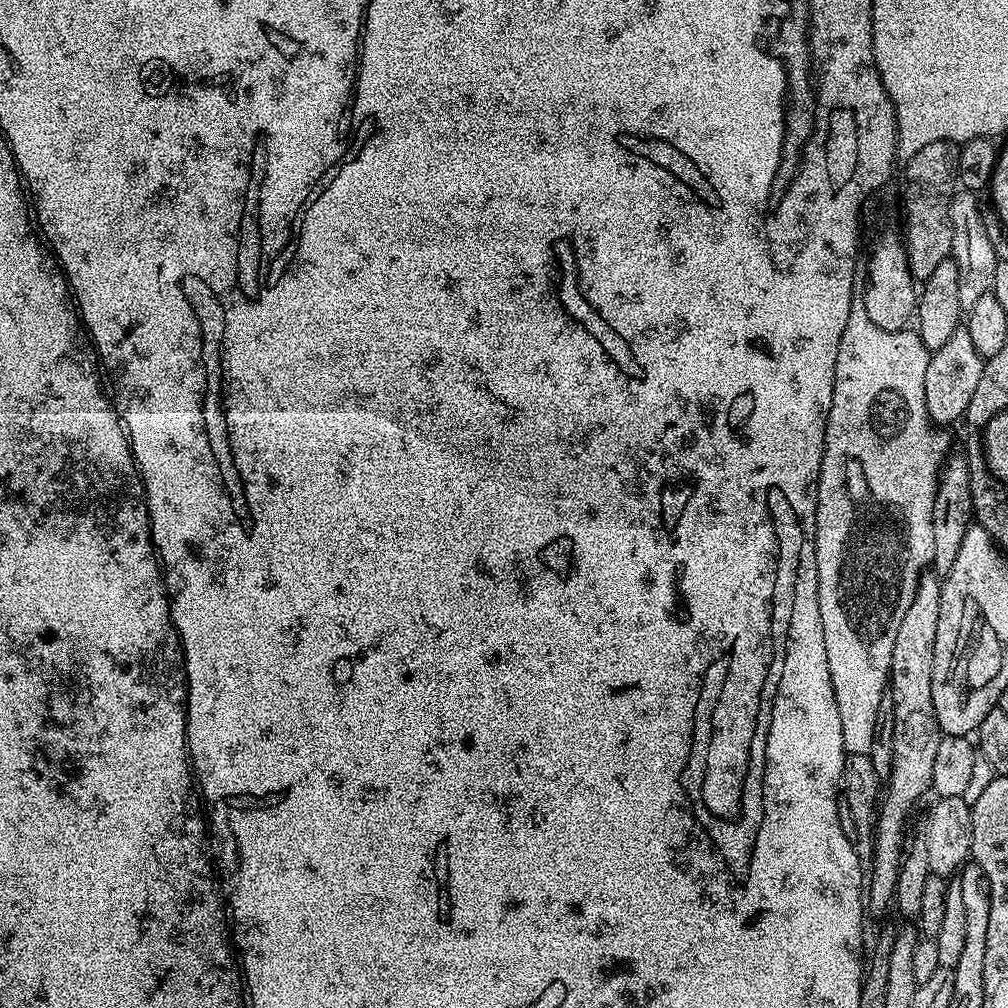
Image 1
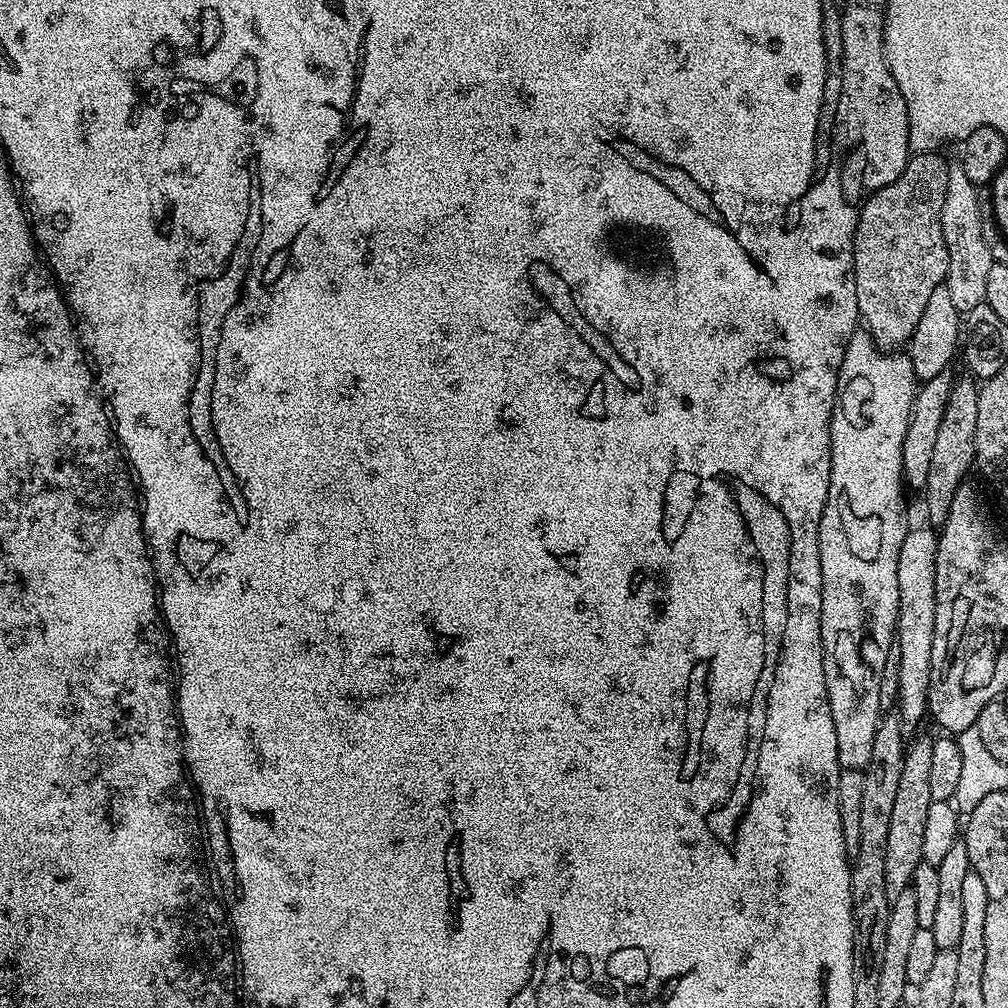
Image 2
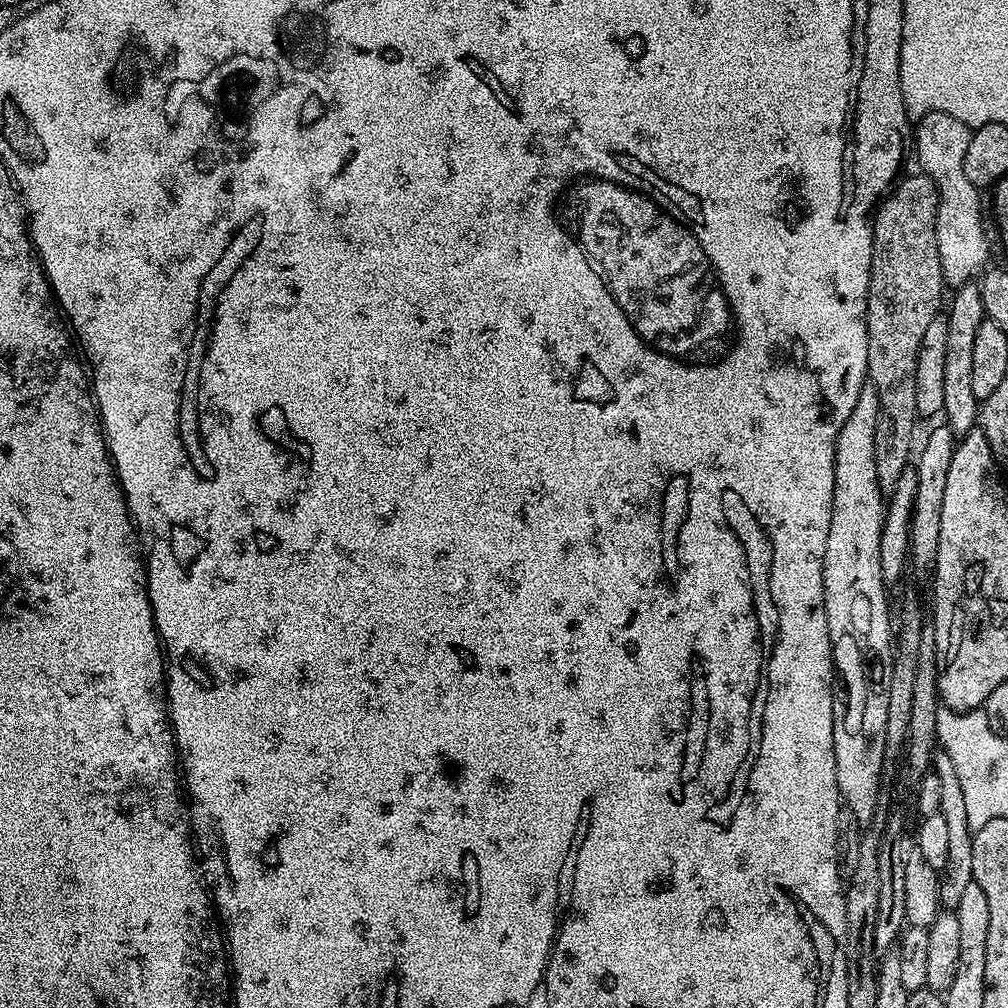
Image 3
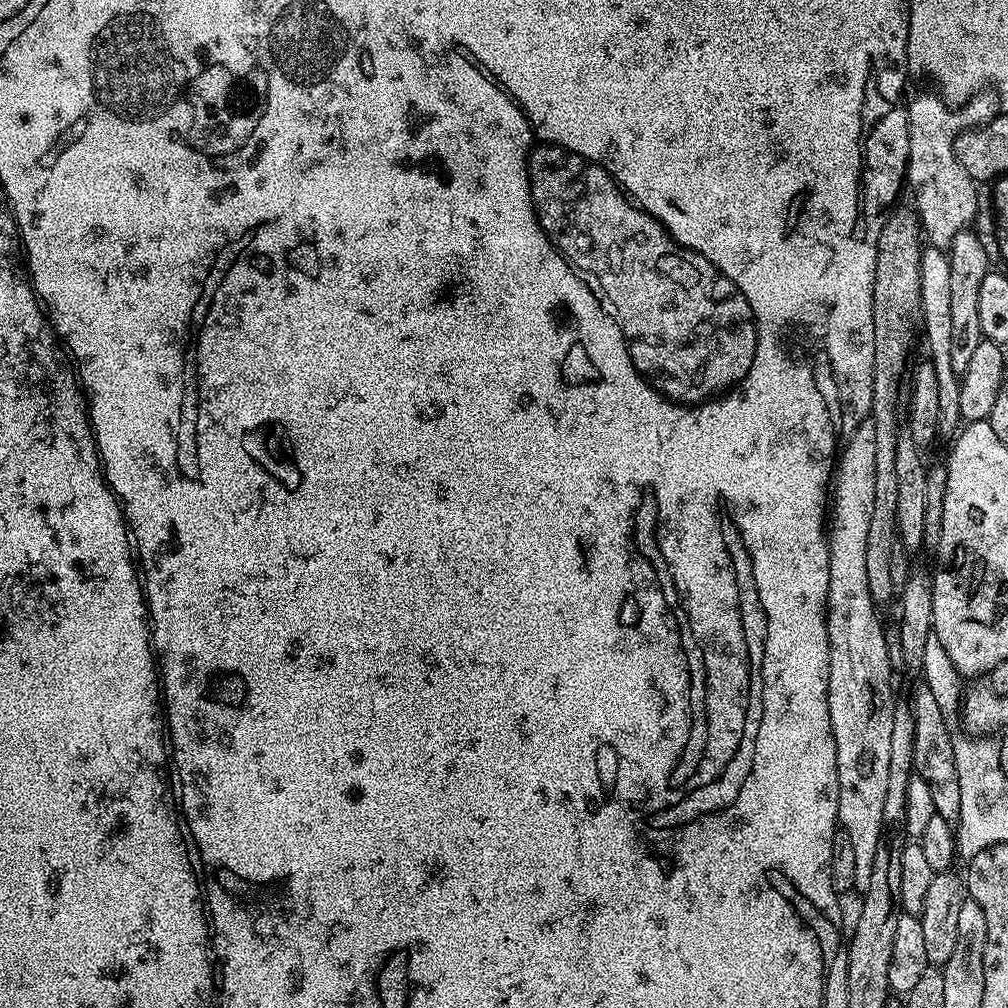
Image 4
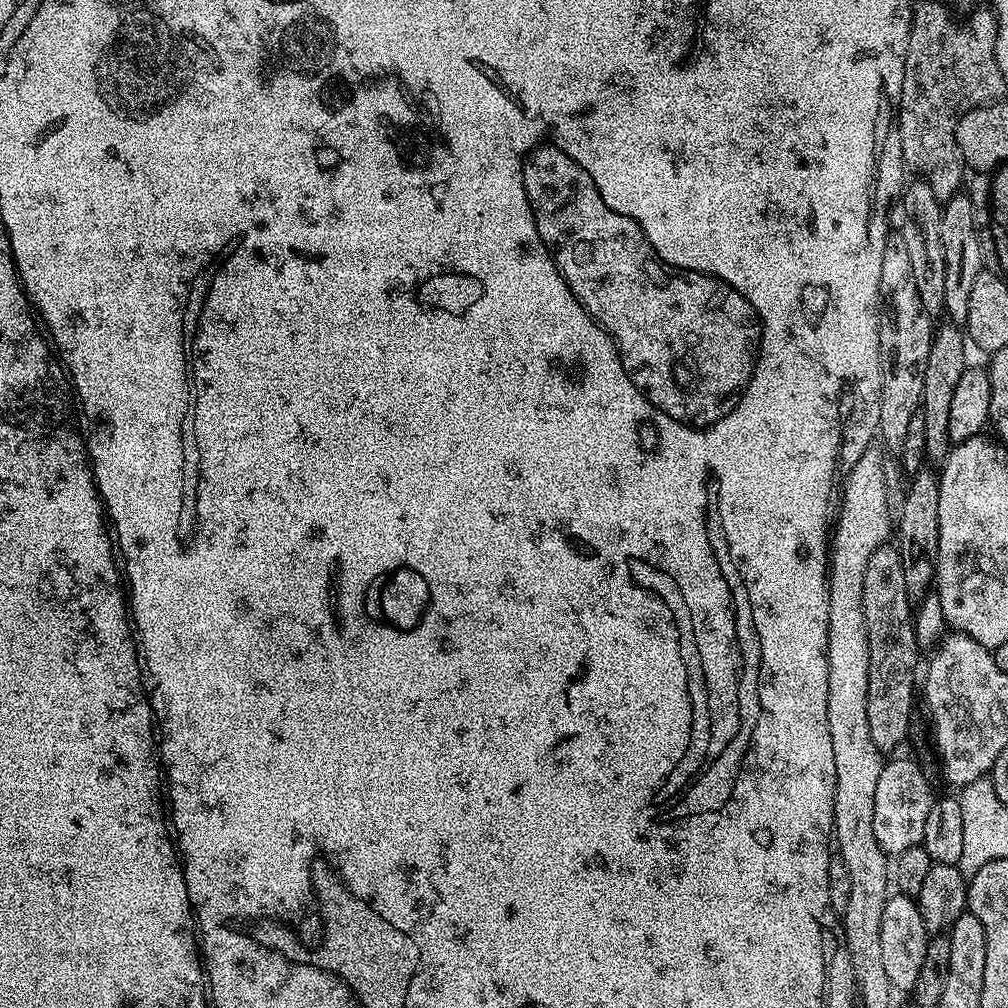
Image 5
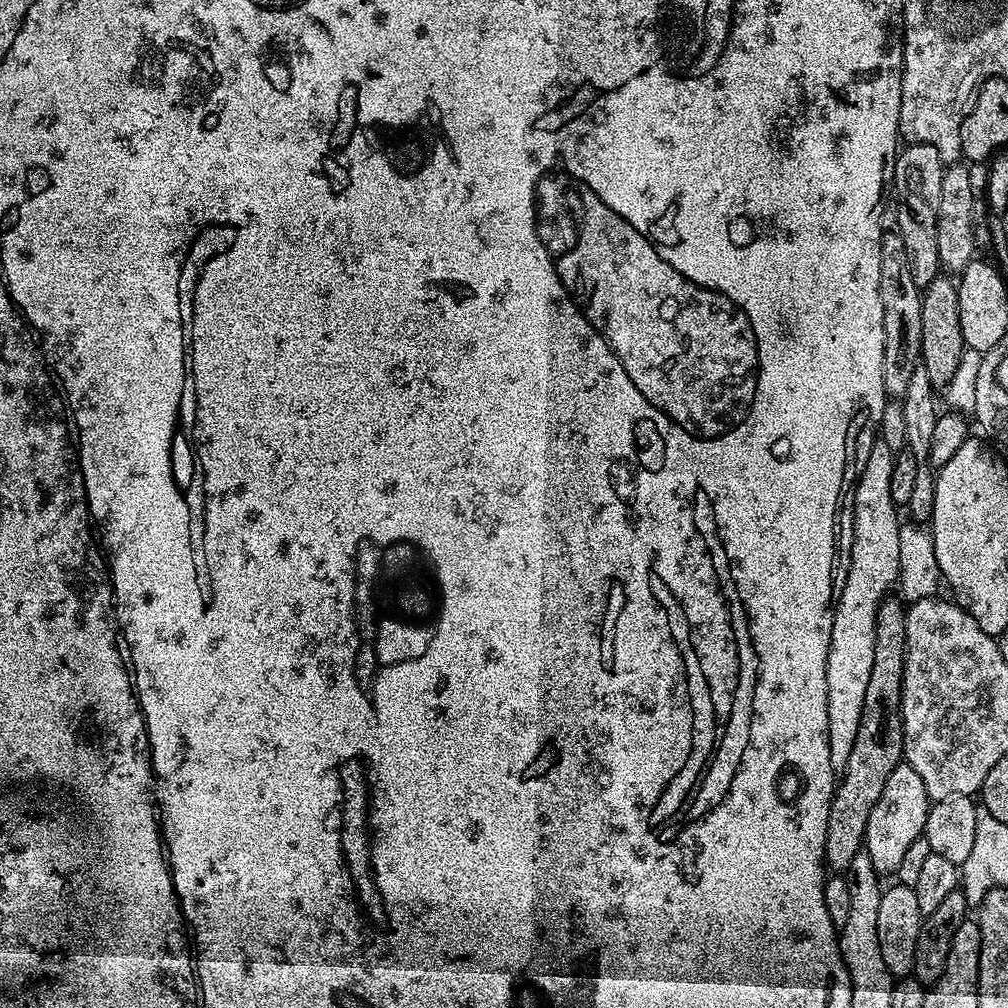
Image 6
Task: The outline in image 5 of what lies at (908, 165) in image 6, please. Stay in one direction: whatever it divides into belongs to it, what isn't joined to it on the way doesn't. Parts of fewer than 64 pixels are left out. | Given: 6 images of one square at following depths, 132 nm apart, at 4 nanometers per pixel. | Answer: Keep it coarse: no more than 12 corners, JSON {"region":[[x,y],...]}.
{"region":[[916,178],[903,189],[898,235],[918,298],[936,318],[946,302],[942,202]]}

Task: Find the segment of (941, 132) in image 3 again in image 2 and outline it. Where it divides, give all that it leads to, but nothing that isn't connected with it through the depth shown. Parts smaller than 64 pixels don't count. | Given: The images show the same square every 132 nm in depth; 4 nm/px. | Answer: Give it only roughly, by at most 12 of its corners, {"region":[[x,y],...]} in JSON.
{"region":[[948,165],[944,279],[954,310],[984,303],[993,258],[978,186]]}

